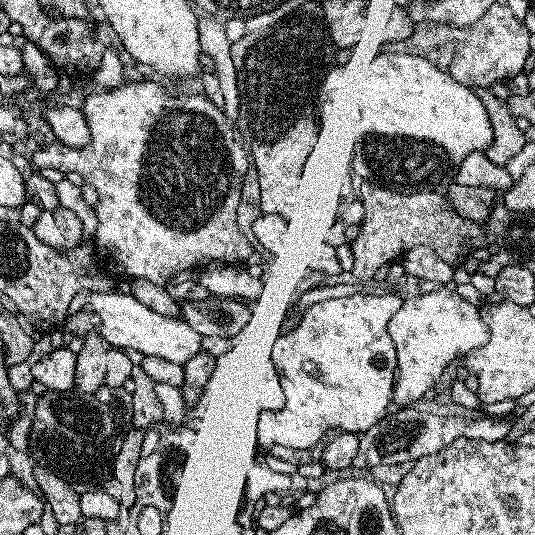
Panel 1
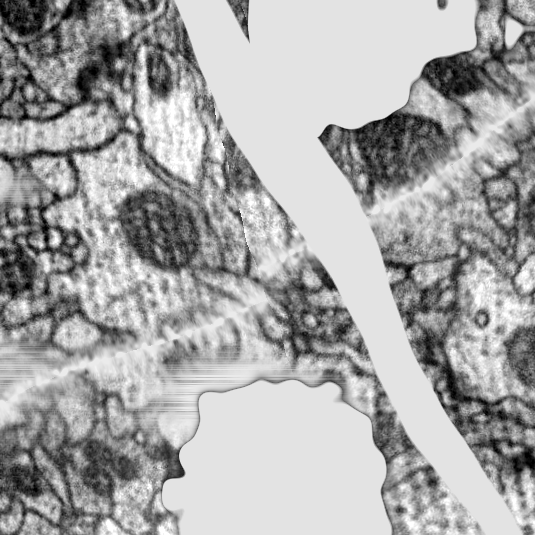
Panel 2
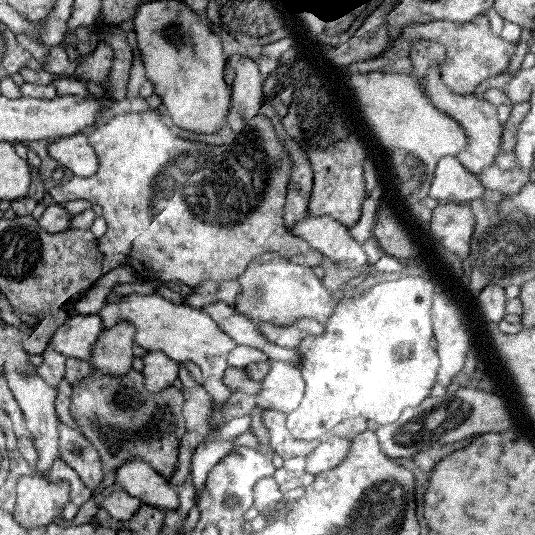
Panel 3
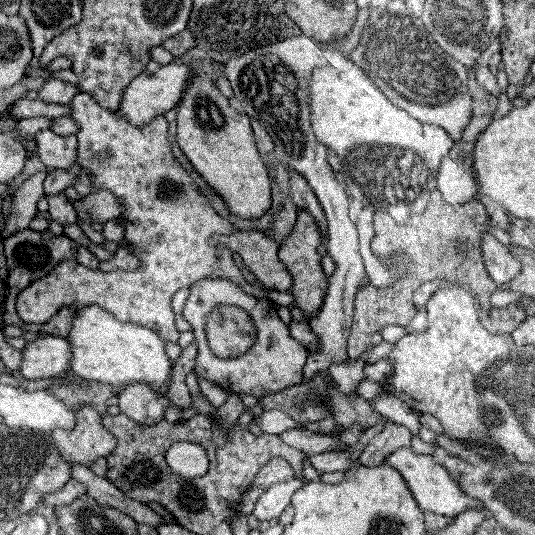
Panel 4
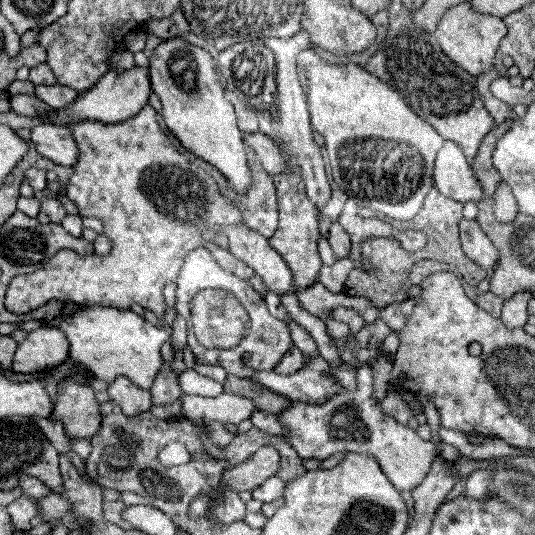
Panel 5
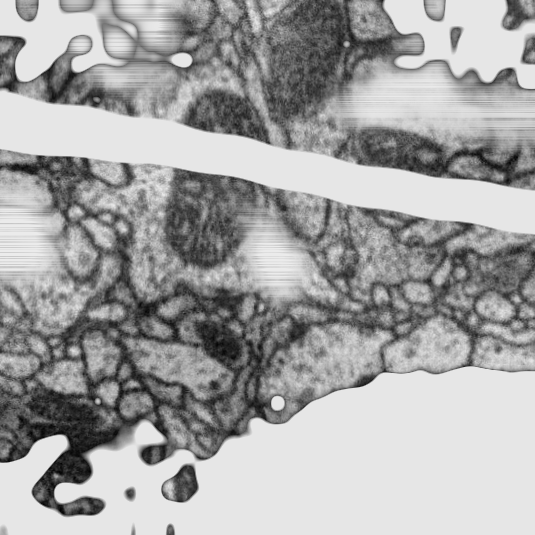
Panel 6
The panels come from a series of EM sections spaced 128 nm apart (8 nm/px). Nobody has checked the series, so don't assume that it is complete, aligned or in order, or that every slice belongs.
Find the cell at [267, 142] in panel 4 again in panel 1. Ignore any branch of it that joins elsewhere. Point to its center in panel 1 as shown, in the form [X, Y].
[214, 43]

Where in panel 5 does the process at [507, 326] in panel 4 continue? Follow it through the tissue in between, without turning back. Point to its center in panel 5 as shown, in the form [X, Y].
[487, 301]

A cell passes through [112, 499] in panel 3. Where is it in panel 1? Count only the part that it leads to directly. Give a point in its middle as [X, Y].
[95, 529]

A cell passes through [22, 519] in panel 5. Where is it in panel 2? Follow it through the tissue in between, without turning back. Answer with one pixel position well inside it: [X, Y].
[9, 524]

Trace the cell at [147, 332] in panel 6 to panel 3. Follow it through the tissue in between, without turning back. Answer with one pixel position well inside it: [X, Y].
[242, 330]

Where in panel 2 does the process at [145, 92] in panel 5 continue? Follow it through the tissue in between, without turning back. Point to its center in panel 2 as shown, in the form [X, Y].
[85, 125]

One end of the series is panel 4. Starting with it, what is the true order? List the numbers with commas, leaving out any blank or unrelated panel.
4, 5, 2, 3, 1, 6

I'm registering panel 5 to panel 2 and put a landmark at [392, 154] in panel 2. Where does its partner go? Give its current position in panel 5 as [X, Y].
[374, 181]

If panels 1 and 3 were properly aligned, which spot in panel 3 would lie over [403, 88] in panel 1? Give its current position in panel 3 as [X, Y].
[385, 103]

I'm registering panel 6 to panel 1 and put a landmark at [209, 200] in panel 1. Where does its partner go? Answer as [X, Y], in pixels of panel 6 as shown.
[224, 231]

